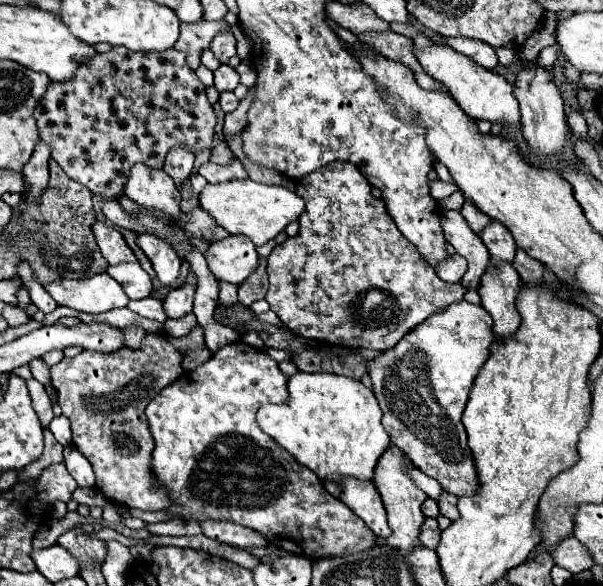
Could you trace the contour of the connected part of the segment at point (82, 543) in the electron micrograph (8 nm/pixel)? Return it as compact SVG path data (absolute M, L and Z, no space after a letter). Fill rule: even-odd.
M75 525L67 533L63 533L57 541L61 547L65 547L75 559L81 561L81 567L87 563L103 563L105 561L105 541L99 541L95 537L89 537L81 531L81 525Z

